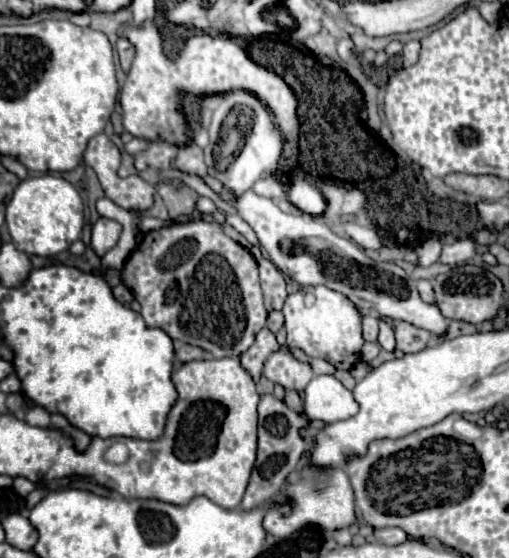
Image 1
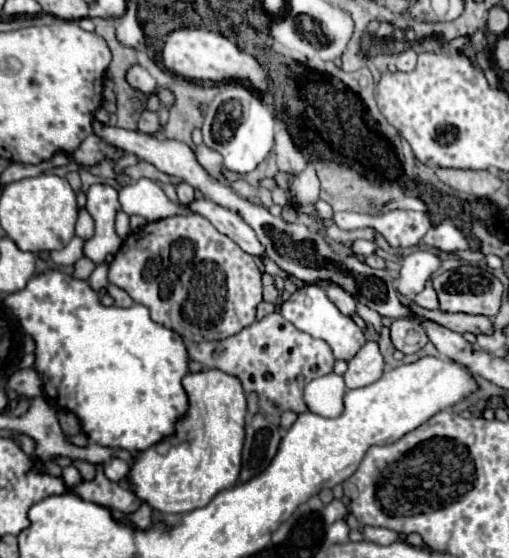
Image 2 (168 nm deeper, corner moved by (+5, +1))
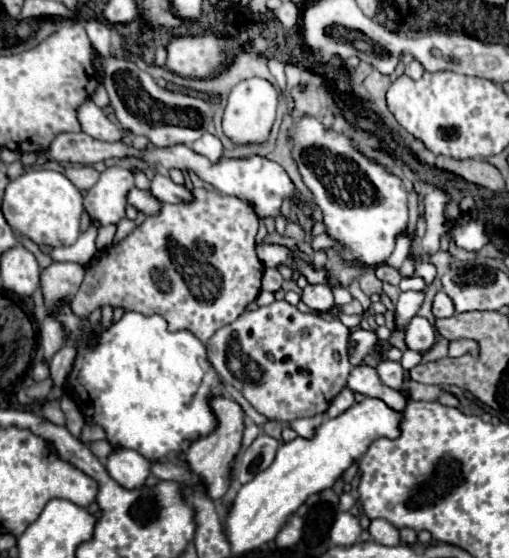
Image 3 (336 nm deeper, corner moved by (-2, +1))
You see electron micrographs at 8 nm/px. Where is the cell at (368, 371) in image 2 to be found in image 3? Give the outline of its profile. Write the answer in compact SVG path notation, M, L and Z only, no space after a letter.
M342 389L342 391L334 397L334 401L330 403L330 407L328 407L328 411L326 411L326 417L338 417L338 415L342 415L346 409L350 409L352 405L354 405L354 395L352 395L352 391Z

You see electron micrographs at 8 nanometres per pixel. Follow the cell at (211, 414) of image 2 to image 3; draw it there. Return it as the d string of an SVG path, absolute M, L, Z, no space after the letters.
M216 397L212 401L212 409L218 417L218 427L214 433L210 433L208 437L192 443L192 447L188 449L188 453L184 453L186 463L190 465L190 469L194 473L200 475L200 479L206 483L208 495L212 499L222 499L224 493L230 487L230 467L234 465L236 455L240 453L240 441L242 441L242 431L244 431L244 423L242 423L242 409L236 401L226 399L226 397Z

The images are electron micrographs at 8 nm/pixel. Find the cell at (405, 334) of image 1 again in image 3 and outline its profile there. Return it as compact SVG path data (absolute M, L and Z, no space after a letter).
M416 315L410 321L408 329L406 329L406 345L408 345L408 349L418 351L418 353L426 353L434 345L434 339L436 339L436 329L428 323L428 319Z

